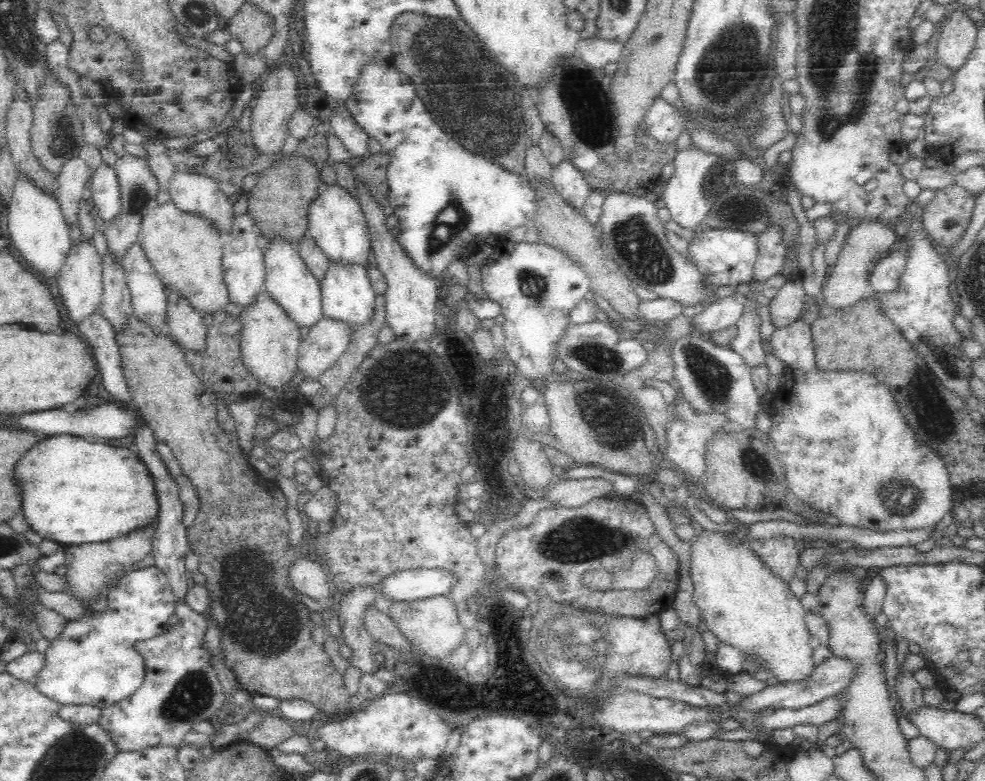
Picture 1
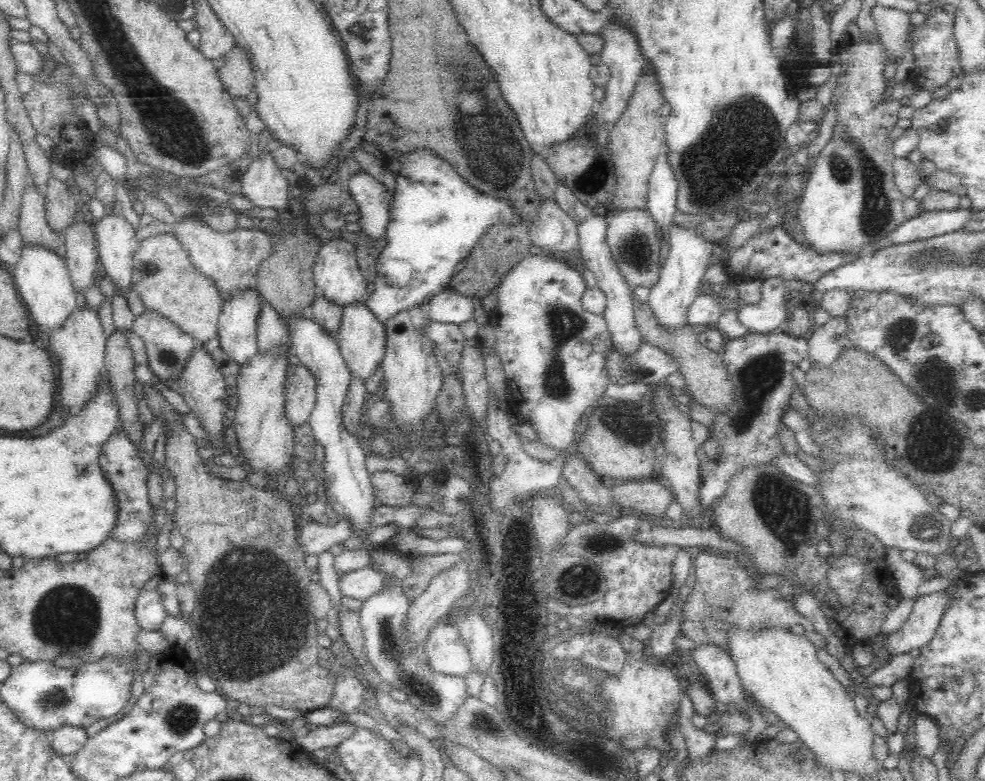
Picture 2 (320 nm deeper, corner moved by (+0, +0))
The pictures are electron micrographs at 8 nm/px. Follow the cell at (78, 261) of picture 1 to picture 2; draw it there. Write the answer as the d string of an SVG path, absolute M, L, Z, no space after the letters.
M87 307L84 310L76 309L61 327L49 334L49 345L56 354L60 373L56 380L60 382L60 404L68 410L70 415L78 412L89 403L101 383L100 376L105 369L106 335L102 329L100 319L94 310Z

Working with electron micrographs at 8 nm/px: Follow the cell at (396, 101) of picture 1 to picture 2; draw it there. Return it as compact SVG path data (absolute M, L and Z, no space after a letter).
M418 150L418 152L410 152L410 154L407 154L406 156L401 156L401 158L402 160L398 159L394 166L396 189L392 192L393 197L391 200L390 222L387 224L388 228L384 238L384 240L386 240L386 246L382 248L379 257L375 260L378 276L373 281L375 283L375 291L365 300L365 306L368 308L368 311L372 312L374 317L376 317L376 319L382 324L385 324L385 322L394 315L406 312L406 310L410 310L412 307L426 306L433 296L448 289L450 278L452 278L454 274L454 266L456 266L460 260L467 258L478 238L480 238L482 234L485 234L486 230L488 230L492 224L500 222L512 224L512 222L518 220L518 213L514 211L514 207L512 207L510 201L499 199L498 197L486 196L486 194L476 192L474 188L470 188L470 186L458 176L458 172L454 172L454 168L450 168L442 158L434 156L434 152L430 152L430 150Z

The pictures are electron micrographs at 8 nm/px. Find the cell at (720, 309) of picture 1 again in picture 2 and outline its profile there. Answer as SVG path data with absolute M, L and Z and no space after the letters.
M767 278L761 286L762 296L757 304L746 304L736 313L749 332L772 333L785 330L788 322L784 278Z

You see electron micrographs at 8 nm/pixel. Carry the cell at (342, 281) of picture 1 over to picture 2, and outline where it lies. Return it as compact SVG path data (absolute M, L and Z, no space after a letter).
M364 303L352 304L343 308L340 330L336 336L340 352L342 353L352 379L360 379L366 382L381 367L386 348L386 329Z

